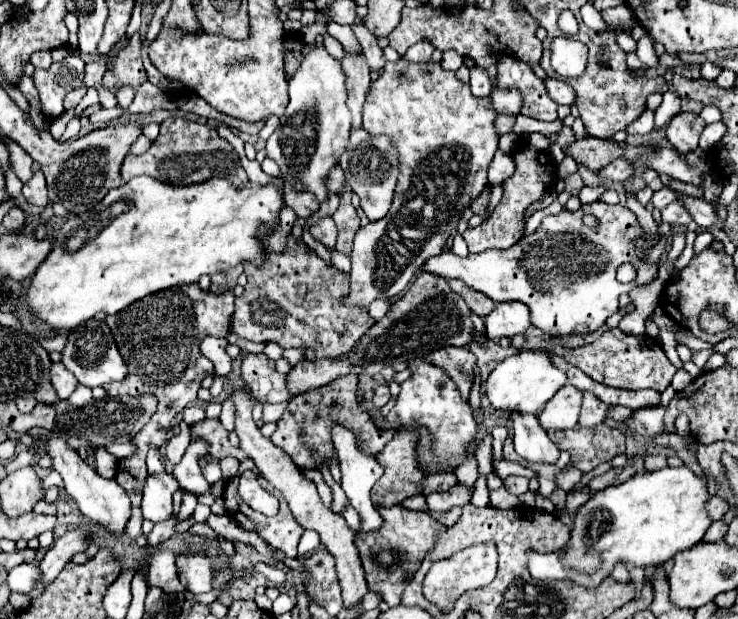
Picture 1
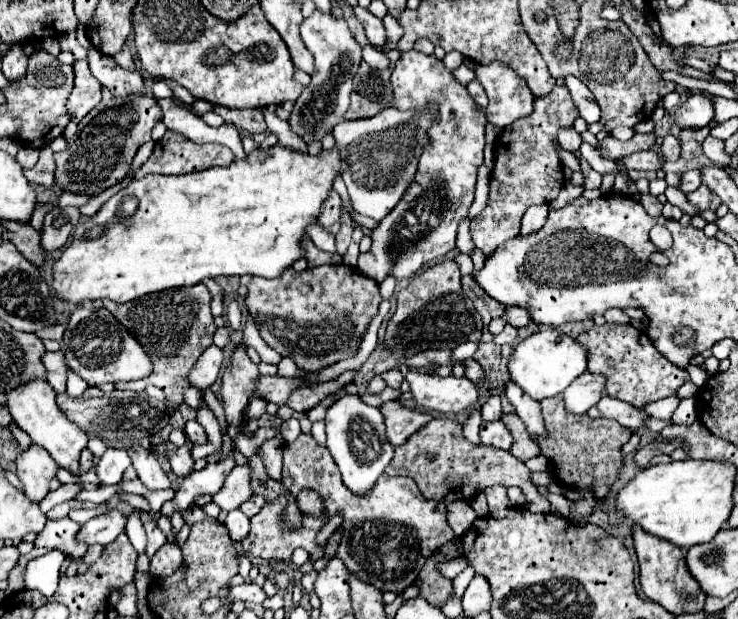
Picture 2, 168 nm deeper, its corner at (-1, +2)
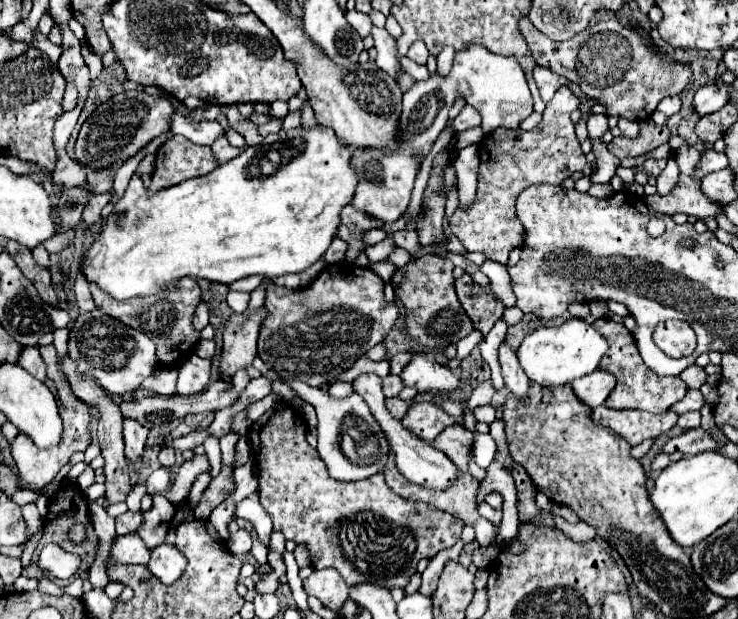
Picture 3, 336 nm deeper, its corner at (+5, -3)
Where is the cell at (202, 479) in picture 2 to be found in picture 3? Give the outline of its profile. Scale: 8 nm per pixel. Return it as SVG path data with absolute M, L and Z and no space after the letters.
M227 433L219 439L221 443L221 453L223 453L223 465L233 467L233 459L235 459L235 443L237 443L237 433Z

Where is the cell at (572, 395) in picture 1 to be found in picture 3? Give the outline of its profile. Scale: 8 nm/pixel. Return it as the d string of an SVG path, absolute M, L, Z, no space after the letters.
M597 369L577 381L573 381L575 395L589 407L599 407L605 403L609 393L615 389L615 377L605 369Z

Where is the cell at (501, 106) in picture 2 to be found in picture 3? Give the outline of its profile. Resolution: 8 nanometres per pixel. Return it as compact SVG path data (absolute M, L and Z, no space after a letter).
M467 45L465 49L455 53L453 67L447 75L431 73L429 79L417 81L409 91L403 95L403 113L401 113L401 145L395 153L381 153L377 149L365 149L357 151L351 145L349 151L353 155L351 165L357 169L359 185L355 191L355 197L351 205L359 211L369 213L371 217L377 217L381 221L397 221L411 197L411 189L414 187L417 171L419 171L419 157L427 155L437 141L439 133L447 125L447 113L451 105L459 99L471 99L471 105L481 113L483 117L483 129L485 133L491 133L497 127L515 129L525 117L533 113L533 97L525 81L525 73L513 57L497 55L483 45Z

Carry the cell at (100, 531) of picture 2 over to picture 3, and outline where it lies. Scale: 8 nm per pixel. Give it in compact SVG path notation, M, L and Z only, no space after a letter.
M127 511L125 515L117 517L117 535L129 535L135 533L143 525L143 513L141 511Z

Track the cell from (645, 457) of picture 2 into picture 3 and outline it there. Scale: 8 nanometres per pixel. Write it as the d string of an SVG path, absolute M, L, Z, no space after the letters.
M697 427L697 429L691 429L691 431L685 431L683 435L671 439L663 451L667 453L673 453L673 451L681 451L683 455L695 455L699 451L707 451L707 449L717 449L719 447L719 441L713 439L705 429Z

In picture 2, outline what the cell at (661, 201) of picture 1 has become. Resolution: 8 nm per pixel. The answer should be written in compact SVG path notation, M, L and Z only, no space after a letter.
M689 170L689 172L685 172L685 174L681 176L679 190L681 190L683 194L689 194L689 192L693 192L695 188L701 186L701 180L699 180L699 174L697 174L697 172L699 172L699 170Z

